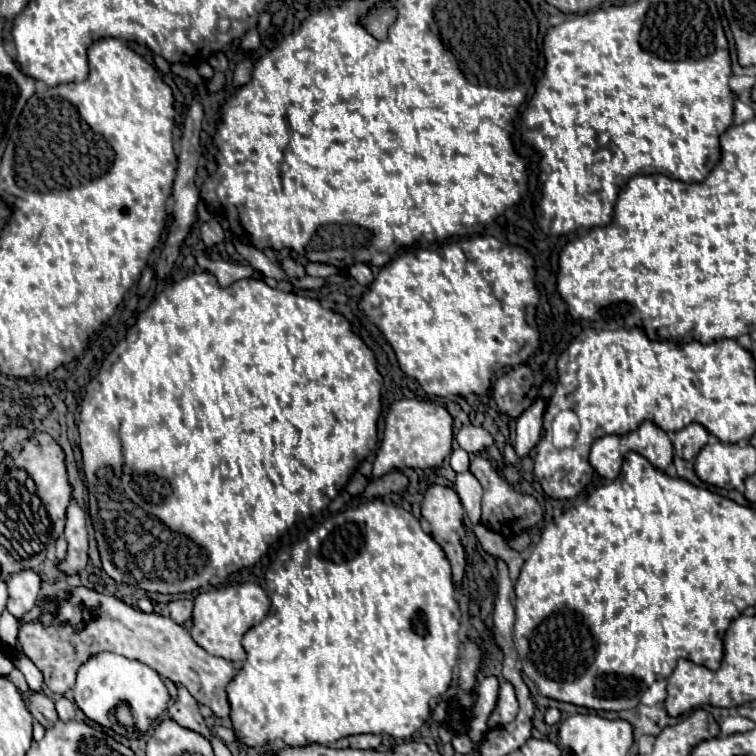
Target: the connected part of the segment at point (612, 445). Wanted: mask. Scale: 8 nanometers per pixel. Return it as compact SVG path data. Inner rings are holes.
M620 436L598 438L590 450L590 464L600 476L614 480L620 472L620 466L622 466Z

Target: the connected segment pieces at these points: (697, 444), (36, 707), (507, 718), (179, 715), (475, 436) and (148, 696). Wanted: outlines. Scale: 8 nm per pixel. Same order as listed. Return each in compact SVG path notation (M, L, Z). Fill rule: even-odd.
M690 424L684 430L672 434L672 444L674 444L676 456L682 460L688 460L688 462L694 462L694 458L698 456L702 446L708 444L708 440L710 440L710 434L700 424Z
M34 692L32 698L30 698L30 712L32 716L44 726L44 728L50 728L50 724L54 724L58 720L58 714L56 714L56 708L54 708L54 702L44 694L44 692Z
M504 682L500 686L496 708L488 718L488 728L498 728L504 724L510 724L516 718L516 712L518 712L518 700L514 694L514 688L510 682Z
M178 686L178 700L174 704L170 704L168 712L170 712L170 718L174 722L178 722L182 728L194 730L194 732L206 736L208 740L212 738L212 732L208 730L204 718L198 712L198 702L188 694L186 688Z
M462 426L462 428L456 432L456 442L458 442L460 448L464 448L468 454L478 454L480 450L486 450L494 440L492 440L490 432L486 432L484 428Z
M100 652L92 656L86 664L82 664L72 692L78 708L86 714L86 718L132 740L142 738L146 732L150 732L150 728L164 714L170 700L168 690L156 670L148 668L138 660L128 660L112 652ZM122 706L126 706L130 712L130 724L120 722L116 714L116 710Z

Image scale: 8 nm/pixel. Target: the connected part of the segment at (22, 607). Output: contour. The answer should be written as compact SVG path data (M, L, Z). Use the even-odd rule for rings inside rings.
M22 570L12 574L8 582L8 606L6 606L12 616L22 618L36 606L40 582L42 582L40 574L32 570Z

